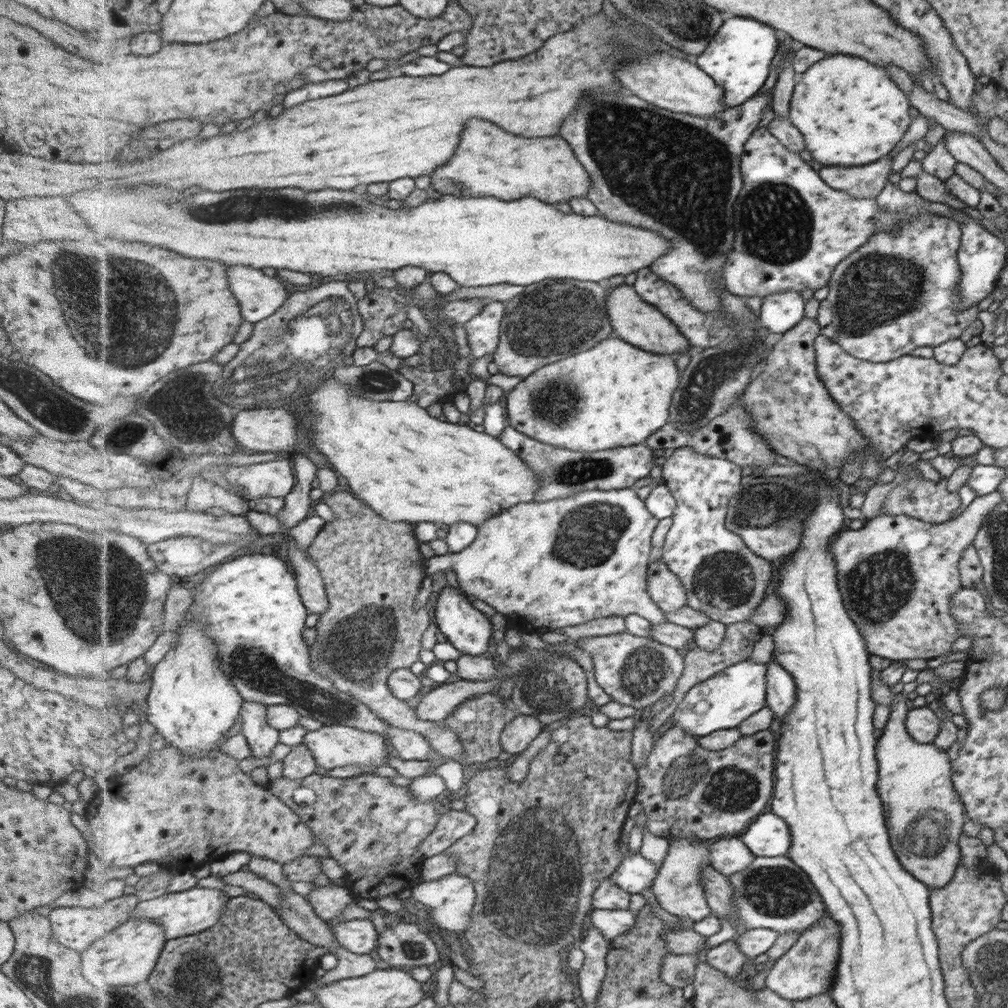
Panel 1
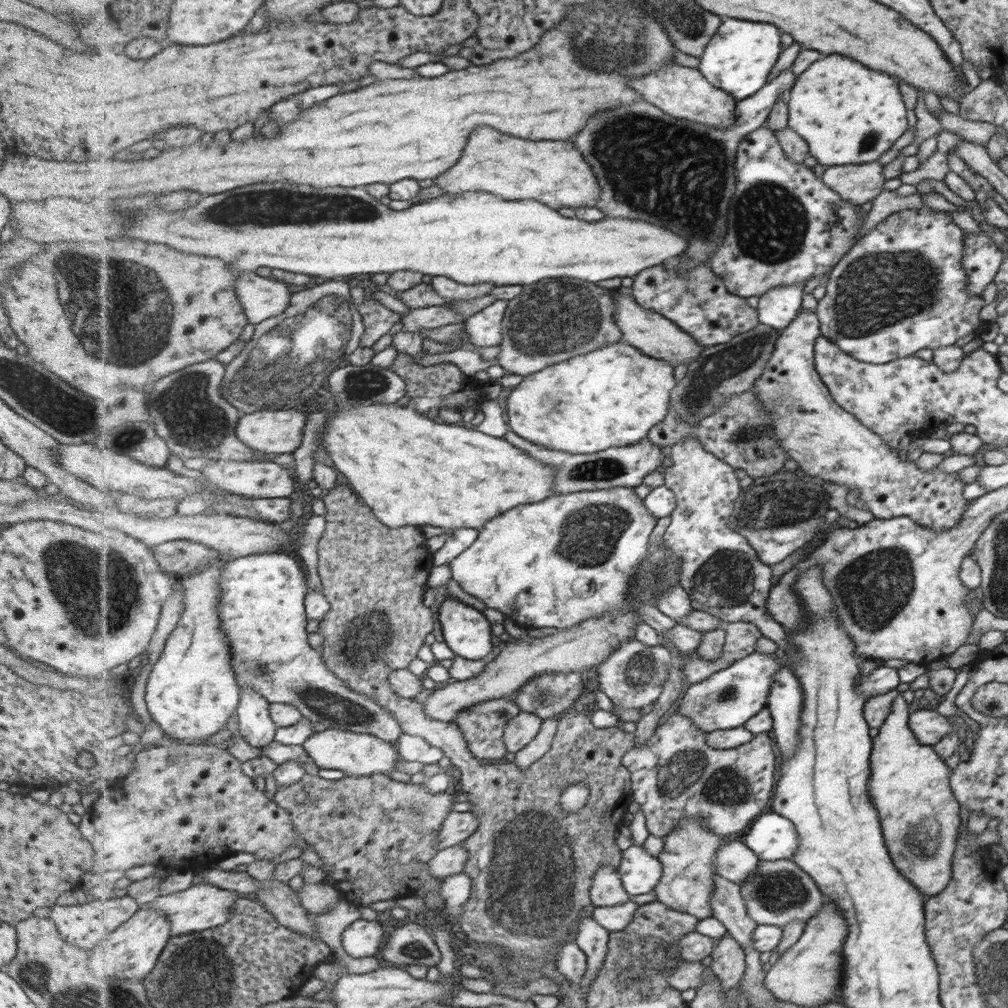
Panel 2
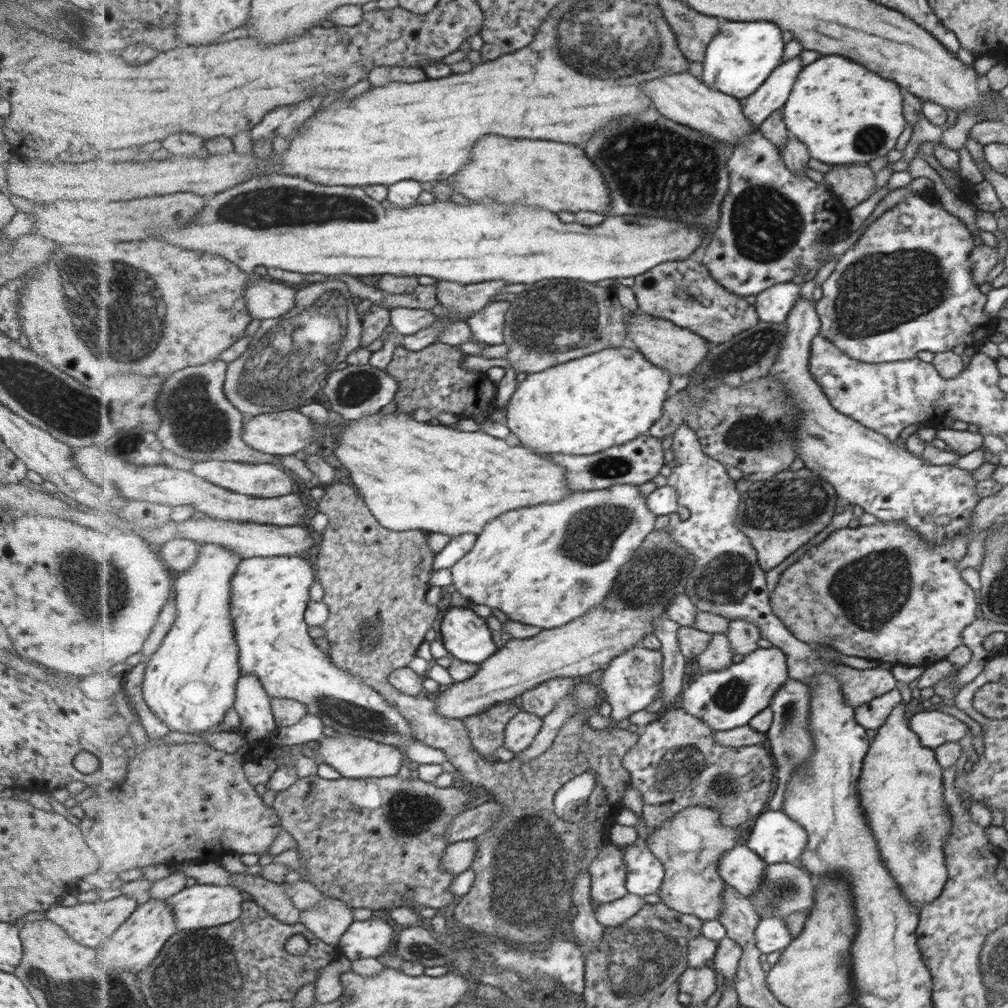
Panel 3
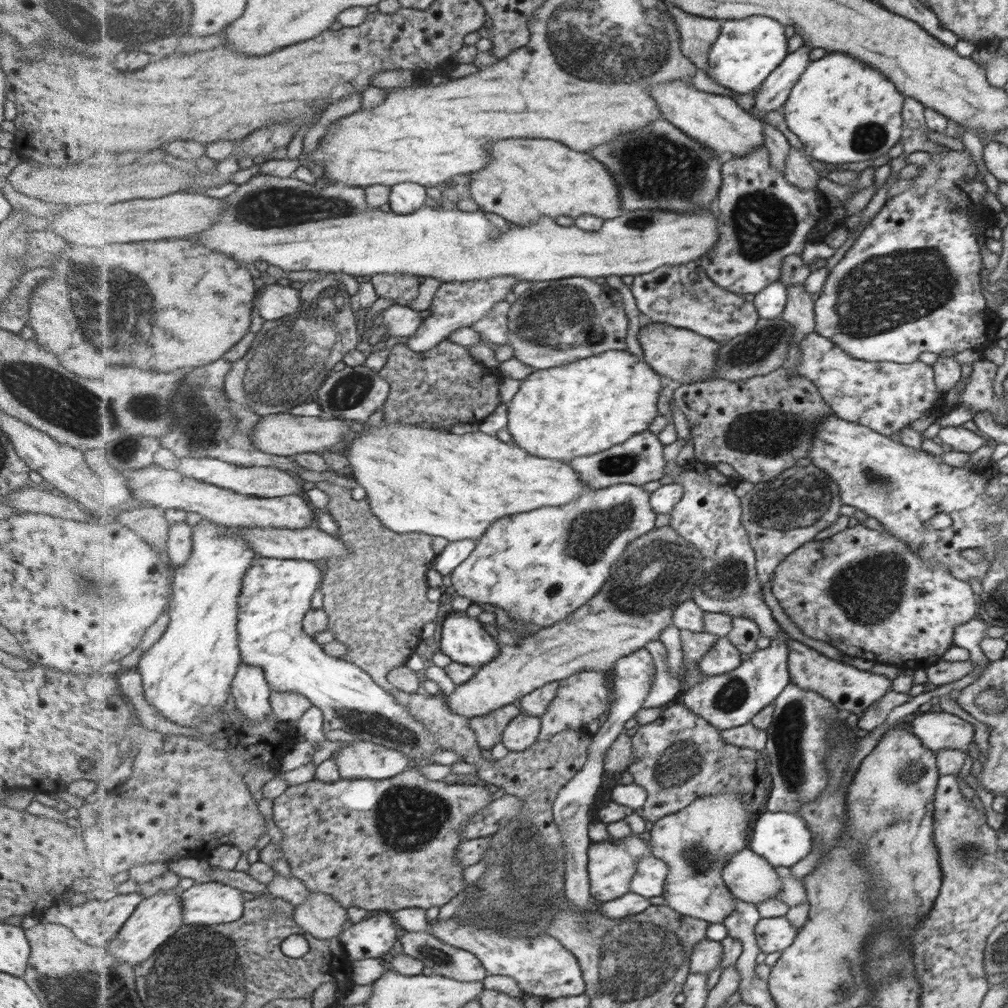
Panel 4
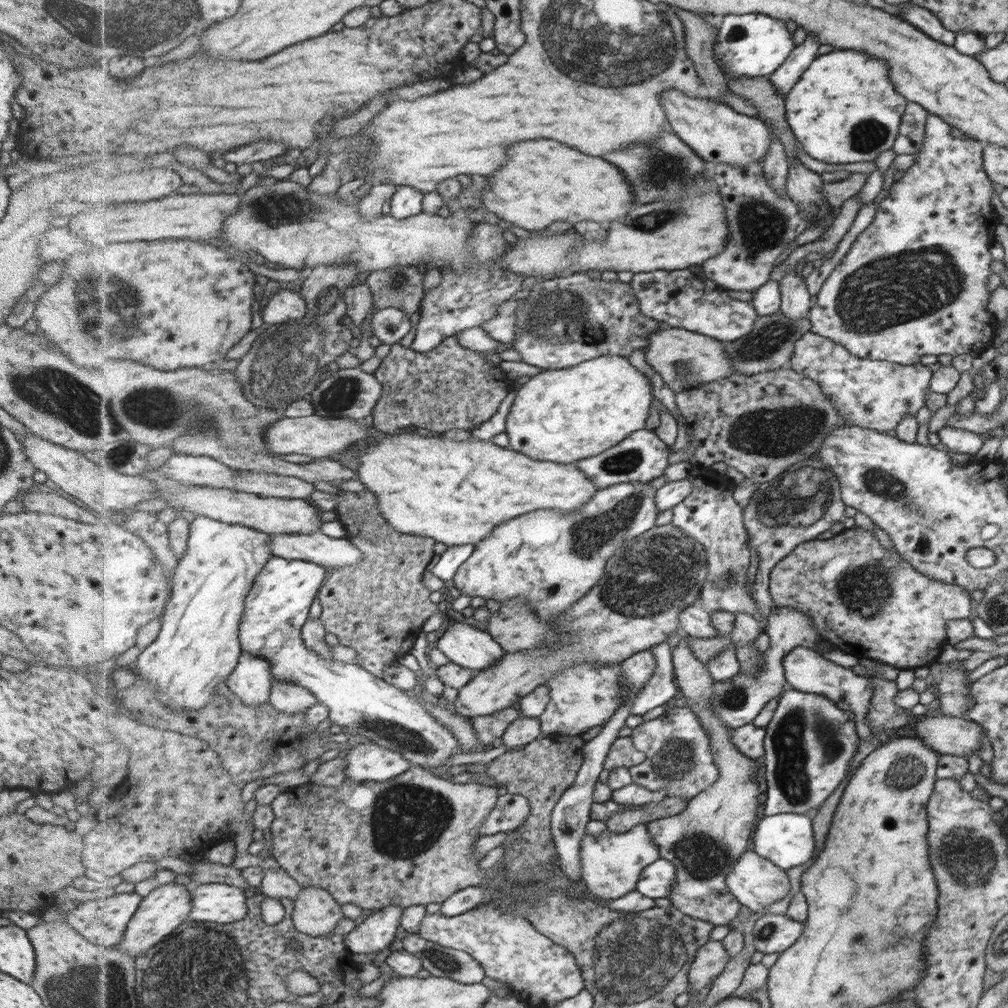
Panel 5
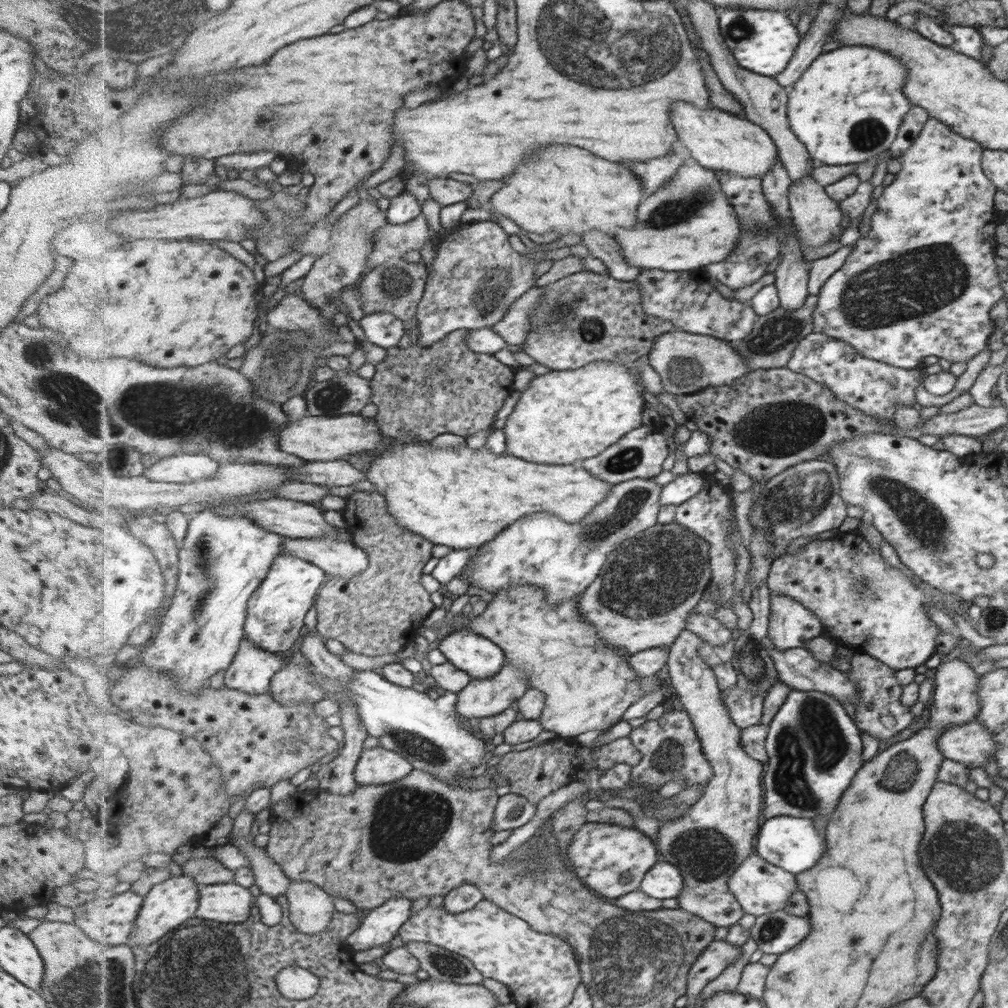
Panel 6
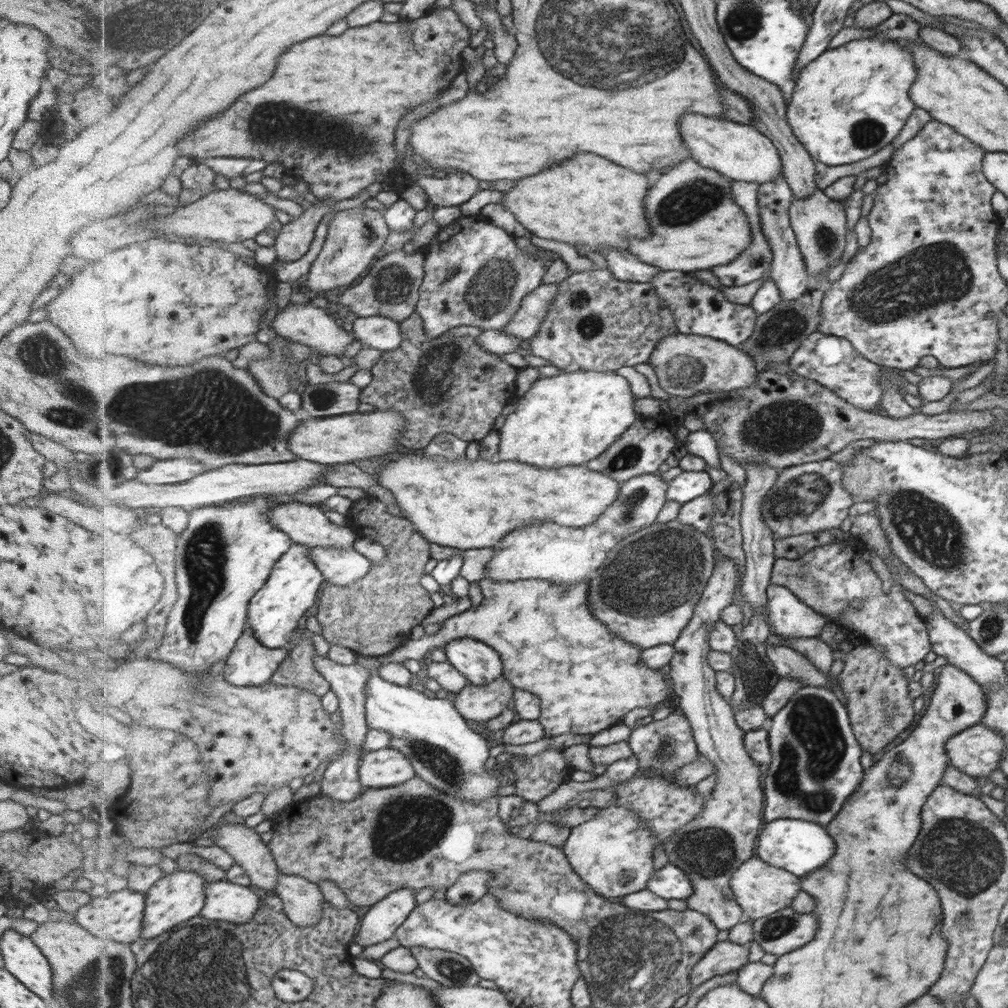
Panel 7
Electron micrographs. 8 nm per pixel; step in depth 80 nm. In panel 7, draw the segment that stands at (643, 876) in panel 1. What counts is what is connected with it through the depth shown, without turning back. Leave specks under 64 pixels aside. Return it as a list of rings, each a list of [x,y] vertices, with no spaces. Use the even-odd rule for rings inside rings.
[[[669,862],[654,873],[647,889],[667,900],[686,900],[694,893],[689,875],[682,868]]]

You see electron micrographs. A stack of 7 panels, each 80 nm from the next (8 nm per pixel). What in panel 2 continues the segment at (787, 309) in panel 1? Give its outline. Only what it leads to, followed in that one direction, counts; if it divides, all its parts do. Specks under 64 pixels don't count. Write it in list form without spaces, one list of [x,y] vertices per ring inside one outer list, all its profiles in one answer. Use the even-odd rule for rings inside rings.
[[[806,282],[775,287],[761,295],[757,306],[760,322],[773,330],[787,328],[801,309],[801,295]]]

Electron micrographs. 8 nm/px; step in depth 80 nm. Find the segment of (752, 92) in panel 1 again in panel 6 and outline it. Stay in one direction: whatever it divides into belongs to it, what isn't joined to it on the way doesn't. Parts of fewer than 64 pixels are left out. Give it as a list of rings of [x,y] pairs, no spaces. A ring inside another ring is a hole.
[[[725,8],[720,14],[720,28],[723,28],[722,35],[727,36],[726,43],[743,68],[772,78],[782,74],[796,51],[797,42],[801,42],[797,28],[789,22],[787,12],[781,10]]]

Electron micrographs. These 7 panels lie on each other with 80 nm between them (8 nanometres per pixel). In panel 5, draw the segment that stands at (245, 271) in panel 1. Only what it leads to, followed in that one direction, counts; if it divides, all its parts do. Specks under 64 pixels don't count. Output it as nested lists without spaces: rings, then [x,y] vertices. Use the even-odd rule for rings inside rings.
[[[279,289],[269,297],[269,301],[263,307],[262,317],[267,325],[283,324],[289,320],[306,323],[311,319],[302,294],[289,289]]]

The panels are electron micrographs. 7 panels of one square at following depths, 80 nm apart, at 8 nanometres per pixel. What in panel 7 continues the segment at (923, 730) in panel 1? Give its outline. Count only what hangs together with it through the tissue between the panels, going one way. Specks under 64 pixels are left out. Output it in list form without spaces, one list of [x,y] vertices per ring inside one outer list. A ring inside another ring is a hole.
[[[979,723],[951,737],[945,747],[949,763],[977,779],[1000,768],[1005,744],[1001,734]]]

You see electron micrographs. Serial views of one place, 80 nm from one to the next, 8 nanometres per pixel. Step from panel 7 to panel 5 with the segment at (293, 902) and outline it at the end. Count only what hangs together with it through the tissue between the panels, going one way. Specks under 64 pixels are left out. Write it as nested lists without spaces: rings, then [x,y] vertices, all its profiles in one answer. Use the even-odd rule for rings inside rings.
[[[302,887],[294,900],[294,908],[292,916],[299,932],[316,937],[330,933],[345,918],[340,902],[321,887]]]

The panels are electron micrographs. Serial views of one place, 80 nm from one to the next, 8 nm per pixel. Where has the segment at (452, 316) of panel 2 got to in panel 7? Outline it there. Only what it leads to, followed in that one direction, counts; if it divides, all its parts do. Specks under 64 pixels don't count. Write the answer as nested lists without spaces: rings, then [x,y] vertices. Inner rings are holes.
[[[386,317],[358,318],[353,322],[353,336],[363,345],[393,351],[401,346],[401,324]]]

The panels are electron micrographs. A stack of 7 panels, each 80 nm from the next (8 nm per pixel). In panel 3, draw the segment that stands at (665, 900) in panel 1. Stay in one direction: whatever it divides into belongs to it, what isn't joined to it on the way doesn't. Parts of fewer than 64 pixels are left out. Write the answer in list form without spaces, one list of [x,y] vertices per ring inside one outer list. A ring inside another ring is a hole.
[[[695,806],[667,819],[646,838],[648,847],[666,868],[666,878],[659,896],[665,904],[682,912],[698,916],[704,921],[717,920],[724,908],[726,882],[719,872],[722,856],[741,845],[741,828],[724,825],[719,810]]]

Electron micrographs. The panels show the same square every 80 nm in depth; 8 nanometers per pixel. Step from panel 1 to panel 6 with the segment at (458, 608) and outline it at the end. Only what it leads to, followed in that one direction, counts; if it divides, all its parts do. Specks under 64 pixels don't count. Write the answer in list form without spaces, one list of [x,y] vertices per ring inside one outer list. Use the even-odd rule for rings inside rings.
[[[468,630],[453,631],[440,641],[442,654],[473,679],[497,676],[506,663],[506,652],[486,636]]]

